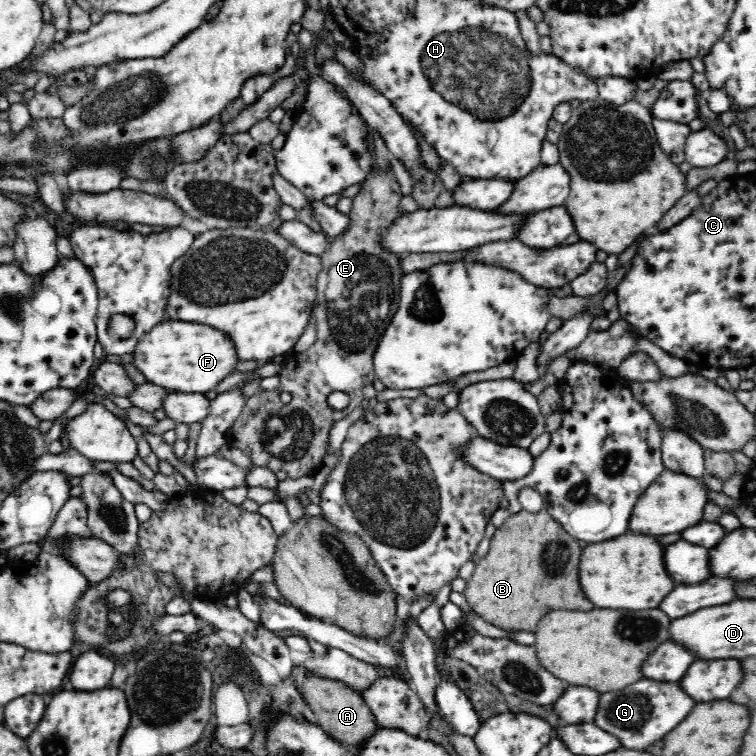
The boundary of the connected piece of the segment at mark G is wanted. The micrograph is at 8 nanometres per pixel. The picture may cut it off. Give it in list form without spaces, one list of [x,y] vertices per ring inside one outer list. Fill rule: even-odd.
[[[640,680],[624,690],[608,692],[600,696],[600,707],[596,714],[596,726],[616,734],[622,746],[630,750],[648,750],[650,744],[664,738],[668,732],[676,729],[694,708],[694,700],[680,688],[678,682],[656,682],[656,680]]]

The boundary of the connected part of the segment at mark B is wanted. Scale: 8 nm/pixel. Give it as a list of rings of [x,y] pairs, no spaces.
[[[521,509],[509,515],[495,530],[489,550],[475,564],[463,595],[471,610],[486,622],[506,632],[536,632],[540,618],[550,610],[594,610],[578,582],[576,566],[580,562],[580,552],[578,540],[572,538],[546,509],[537,513]]]

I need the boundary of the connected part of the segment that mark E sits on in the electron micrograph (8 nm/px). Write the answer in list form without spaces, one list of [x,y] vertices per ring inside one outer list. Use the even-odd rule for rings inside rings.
[[[375,162],[361,184],[362,188],[352,198],[349,228],[340,237],[332,238],[330,246],[321,255],[323,268],[317,276],[317,299],[313,307],[316,340],[306,350],[306,368],[310,370],[296,368],[296,374],[290,372],[287,378],[284,374],[278,374],[279,386],[273,391],[260,389],[255,396],[246,399],[241,415],[226,434],[230,447],[242,450],[254,465],[272,470],[279,481],[309,476],[323,464],[330,428],[360,406],[364,399],[362,388],[374,382],[374,350],[399,305],[400,280],[404,275],[401,259],[404,255],[387,252],[380,240],[391,225],[405,214],[400,210],[400,200],[404,194],[390,166],[388,170],[380,171]],[[336,390],[350,396],[348,405],[342,410],[333,409],[326,401]],[[281,392],[290,392],[292,399],[288,404],[278,406]],[[294,410],[303,410],[309,414],[313,437],[302,458],[285,462],[266,450],[262,434],[266,432],[266,422],[272,416],[278,414],[279,418],[284,418]]]

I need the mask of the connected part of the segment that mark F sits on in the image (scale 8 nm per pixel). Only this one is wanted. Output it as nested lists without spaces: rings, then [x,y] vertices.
[[[163,321],[140,338],[132,352],[134,366],[148,383],[168,389],[170,393],[204,393],[214,390],[238,364],[234,341],[212,326],[183,321]]]

